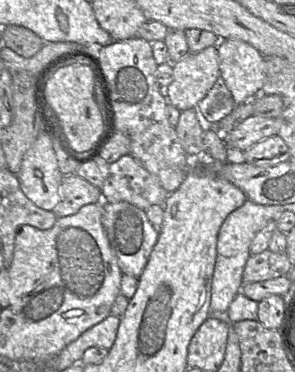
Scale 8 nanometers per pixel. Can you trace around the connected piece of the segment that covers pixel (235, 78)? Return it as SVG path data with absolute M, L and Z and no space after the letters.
M220 39L217 51L220 76L235 105L259 95L266 78L265 57L252 45L238 39Z

